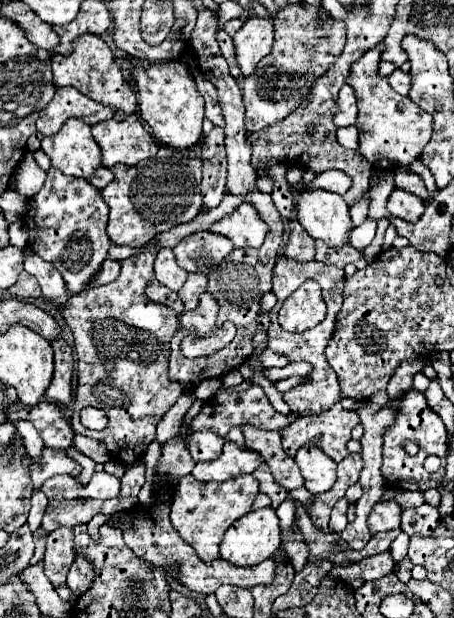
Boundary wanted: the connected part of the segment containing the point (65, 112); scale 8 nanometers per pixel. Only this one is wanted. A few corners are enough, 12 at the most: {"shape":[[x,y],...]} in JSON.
{"shape":[[60,87],[38,117],[42,135],[56,135],[70,117],[88,125],[112,119],[74,87]]}

